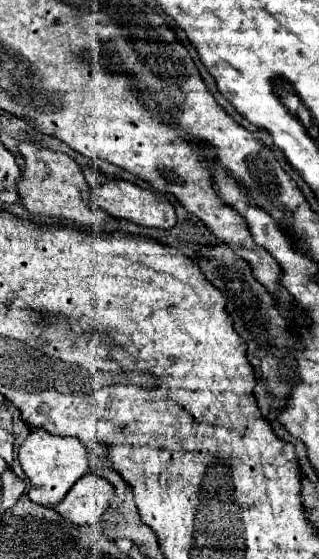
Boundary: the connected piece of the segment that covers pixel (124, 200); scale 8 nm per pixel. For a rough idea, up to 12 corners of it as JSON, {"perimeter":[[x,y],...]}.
{"perimeter":[[126,180],[92,192],[92,204],[146,228],[176,224],[174,206]]}

